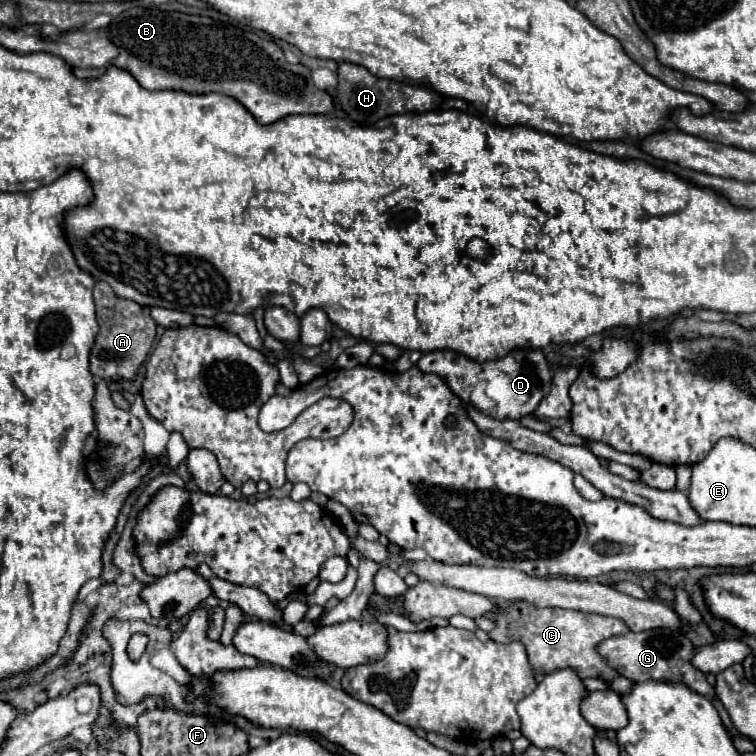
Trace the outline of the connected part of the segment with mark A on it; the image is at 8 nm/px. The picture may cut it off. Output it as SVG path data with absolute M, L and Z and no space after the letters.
M96 282L94 286L94 302L96 302L96 316L100 332L96 336L94 348L90 352L90 372L94 376L112 378L126 378L132 380L136 376L138 366L146 360L152 342L156 338L156 322L146 314L146 308L134 300L124 300L114 294L110 284Z

